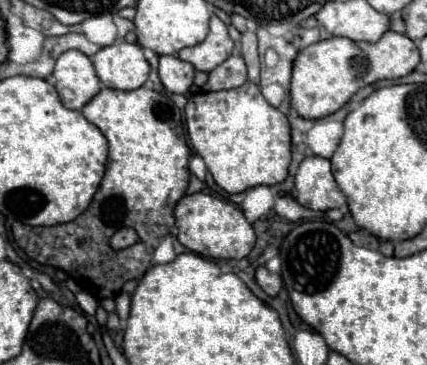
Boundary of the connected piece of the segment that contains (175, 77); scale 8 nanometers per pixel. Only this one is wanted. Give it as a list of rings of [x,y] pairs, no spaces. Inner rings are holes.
[[[160,56],[158,74],[168,92],[186,94],[192,86],[196,70],[192,68],[192,64],[180,60],[178,56]]]

